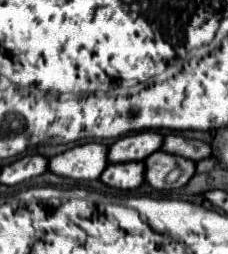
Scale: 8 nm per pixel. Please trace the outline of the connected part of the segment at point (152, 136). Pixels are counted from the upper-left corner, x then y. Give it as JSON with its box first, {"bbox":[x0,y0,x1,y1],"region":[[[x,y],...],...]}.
{"bbox":[108,131,162,163],"region":[[[144,131],[136,135],[122,137],[108,147],[108,161],[110,163],[124,163],[124,161],[144,161],[148,155],[160,149],[162,135],[156,131]]]}

